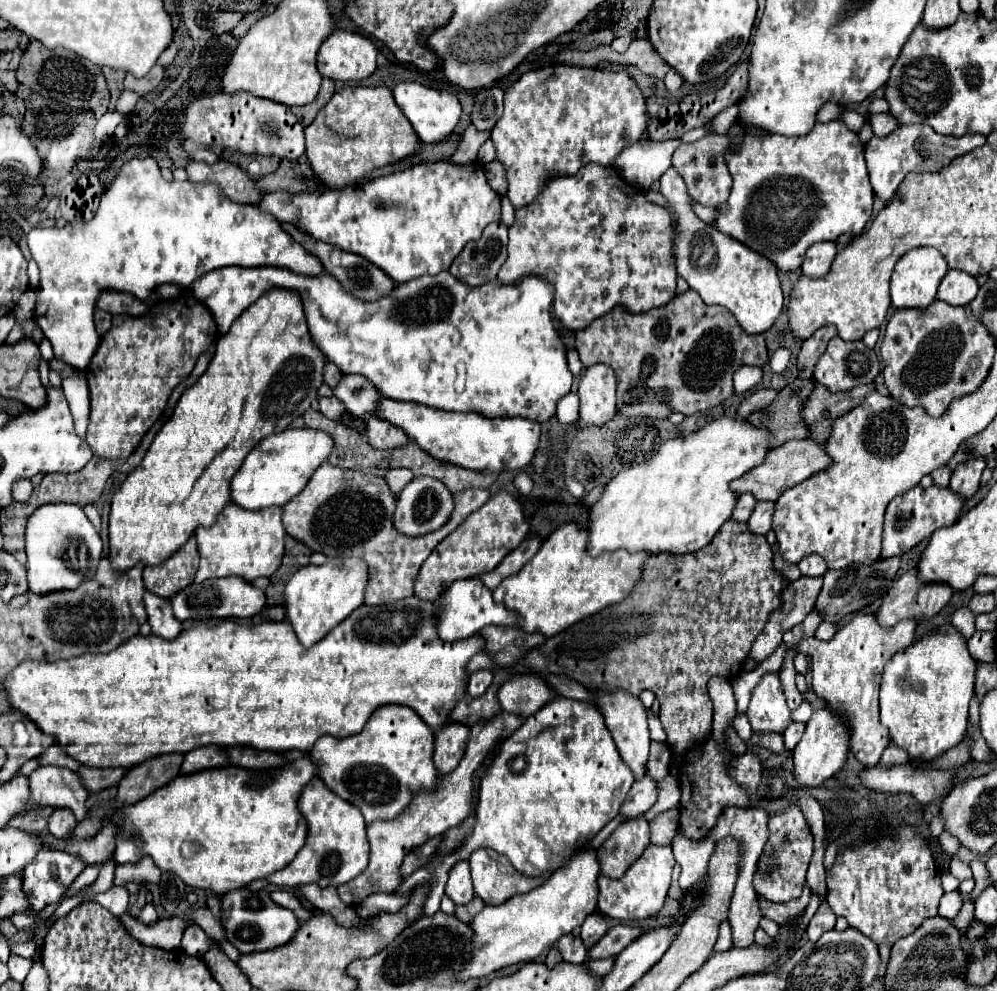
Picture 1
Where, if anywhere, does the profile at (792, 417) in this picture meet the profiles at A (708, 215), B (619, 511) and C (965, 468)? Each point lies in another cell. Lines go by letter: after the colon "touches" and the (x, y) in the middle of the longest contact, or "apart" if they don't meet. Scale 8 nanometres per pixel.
A: apart
B: touches (765, 429)
C: apart

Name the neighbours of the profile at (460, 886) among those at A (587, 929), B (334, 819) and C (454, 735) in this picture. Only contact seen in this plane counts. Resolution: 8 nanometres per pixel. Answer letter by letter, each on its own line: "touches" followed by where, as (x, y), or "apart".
A: apart
B: apart
C: apart

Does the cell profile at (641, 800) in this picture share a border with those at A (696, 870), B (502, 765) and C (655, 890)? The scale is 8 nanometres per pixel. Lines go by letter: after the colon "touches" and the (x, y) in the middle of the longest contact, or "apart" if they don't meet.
A: apart
B: touches (626, 796)
C: apart

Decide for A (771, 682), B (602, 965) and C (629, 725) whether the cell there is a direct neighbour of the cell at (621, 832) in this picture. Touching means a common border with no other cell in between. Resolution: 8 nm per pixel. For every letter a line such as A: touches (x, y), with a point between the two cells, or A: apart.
A: apart
B: apart
C: apart

